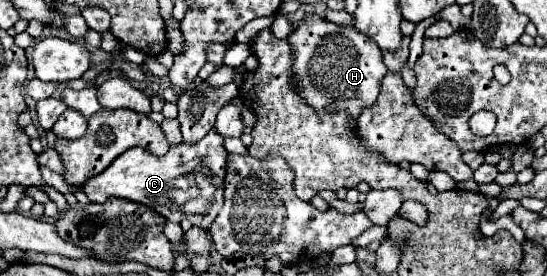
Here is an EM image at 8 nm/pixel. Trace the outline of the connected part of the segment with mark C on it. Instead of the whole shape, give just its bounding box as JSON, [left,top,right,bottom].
[81,131,227,229]

